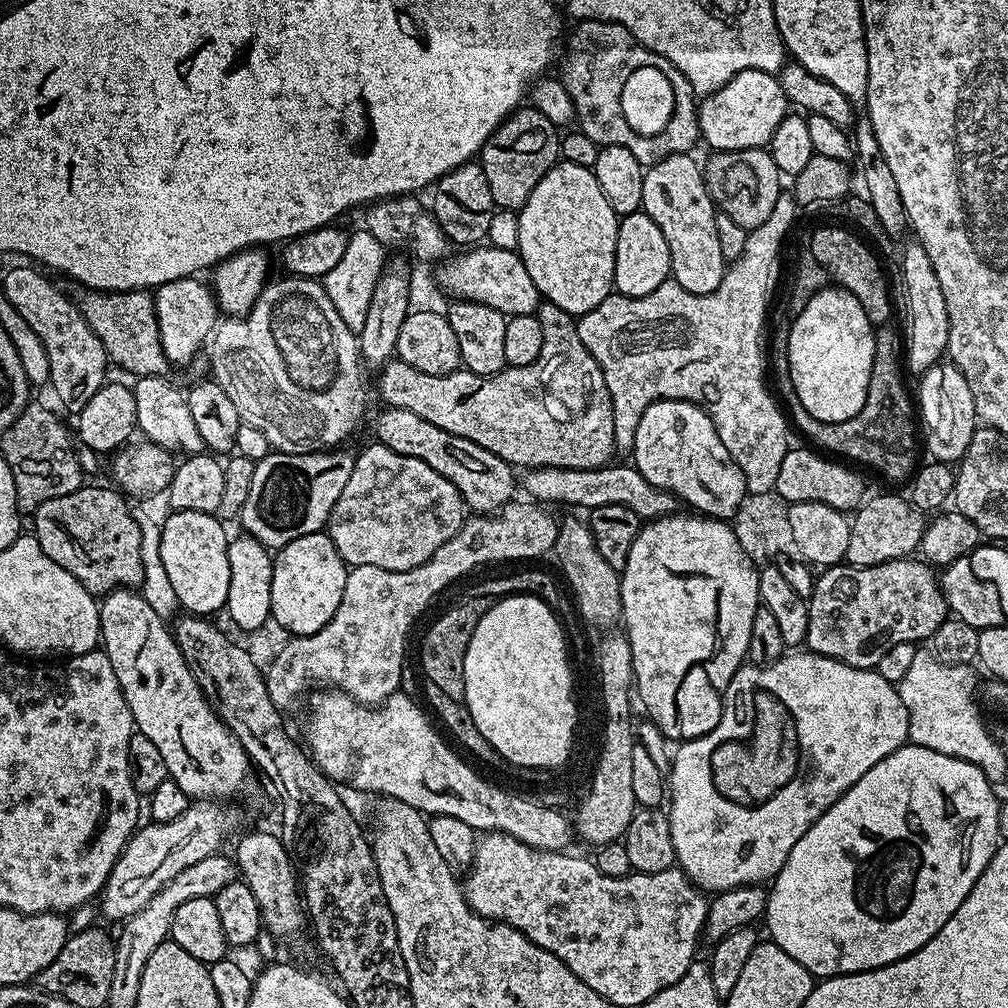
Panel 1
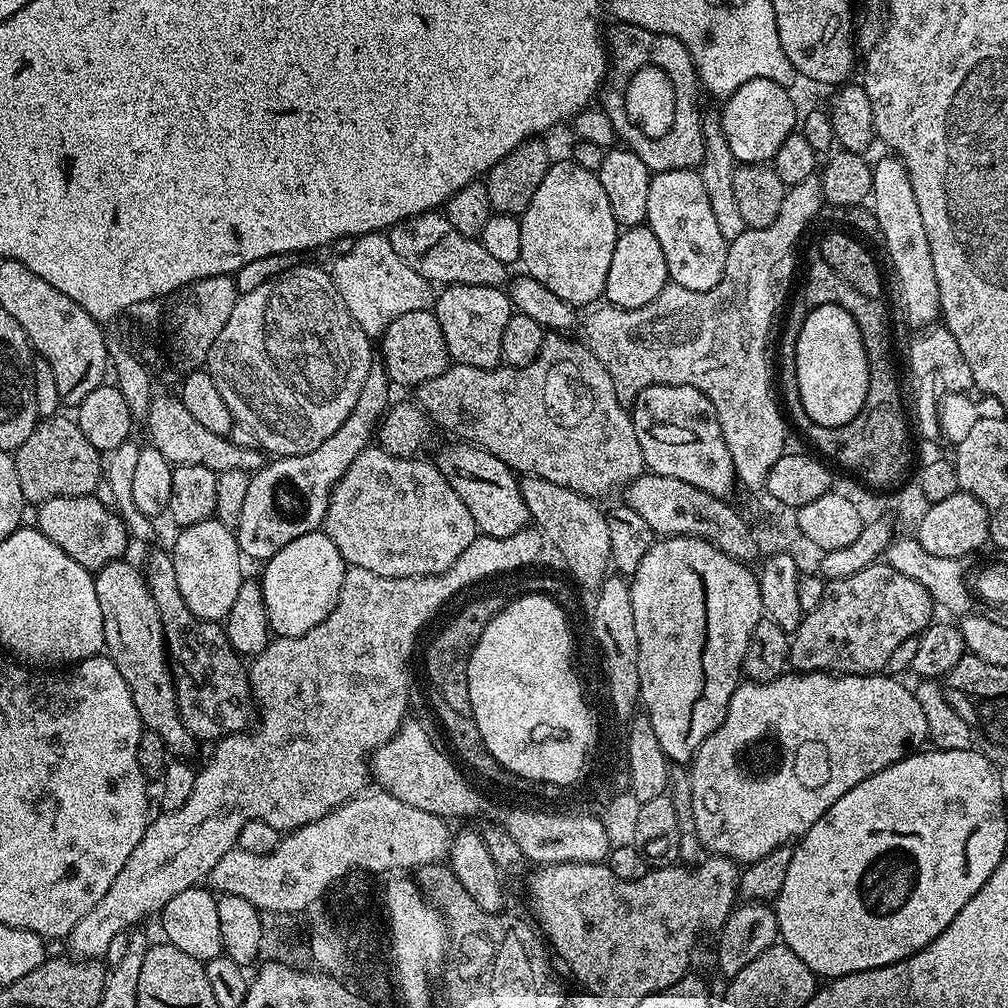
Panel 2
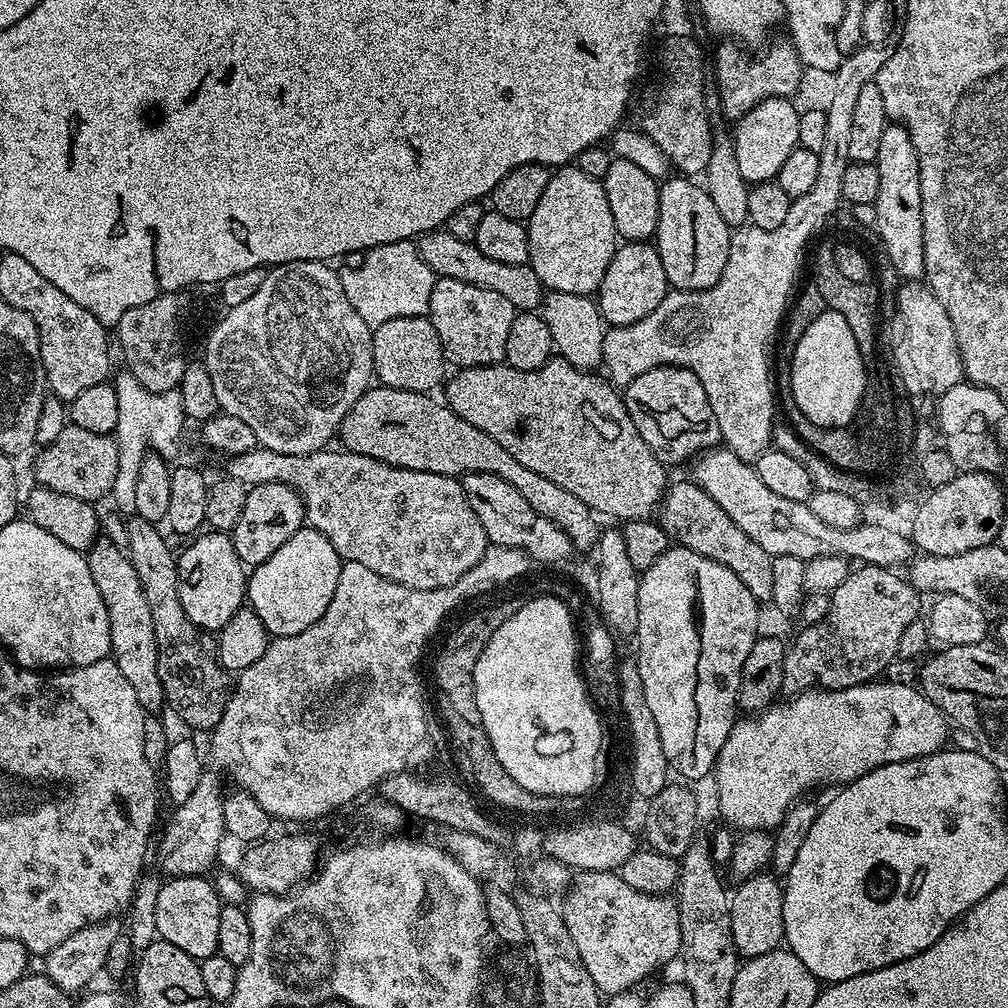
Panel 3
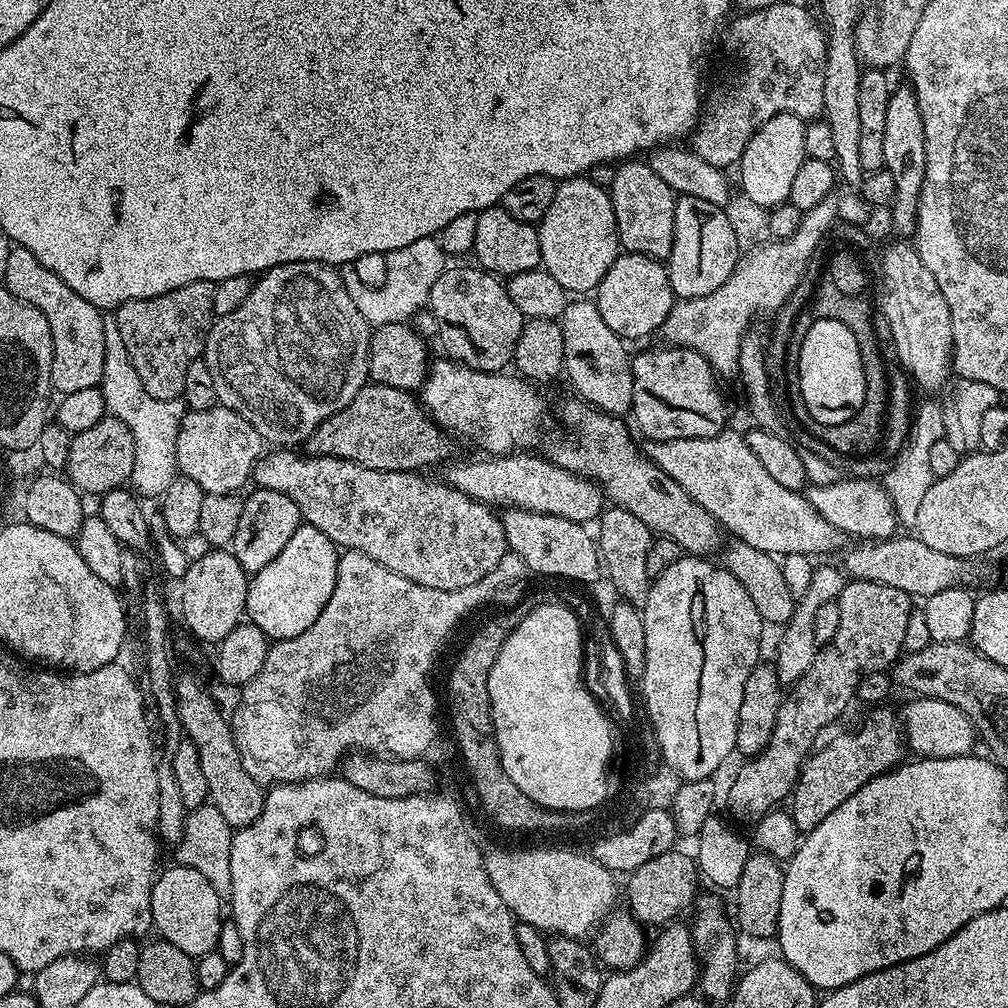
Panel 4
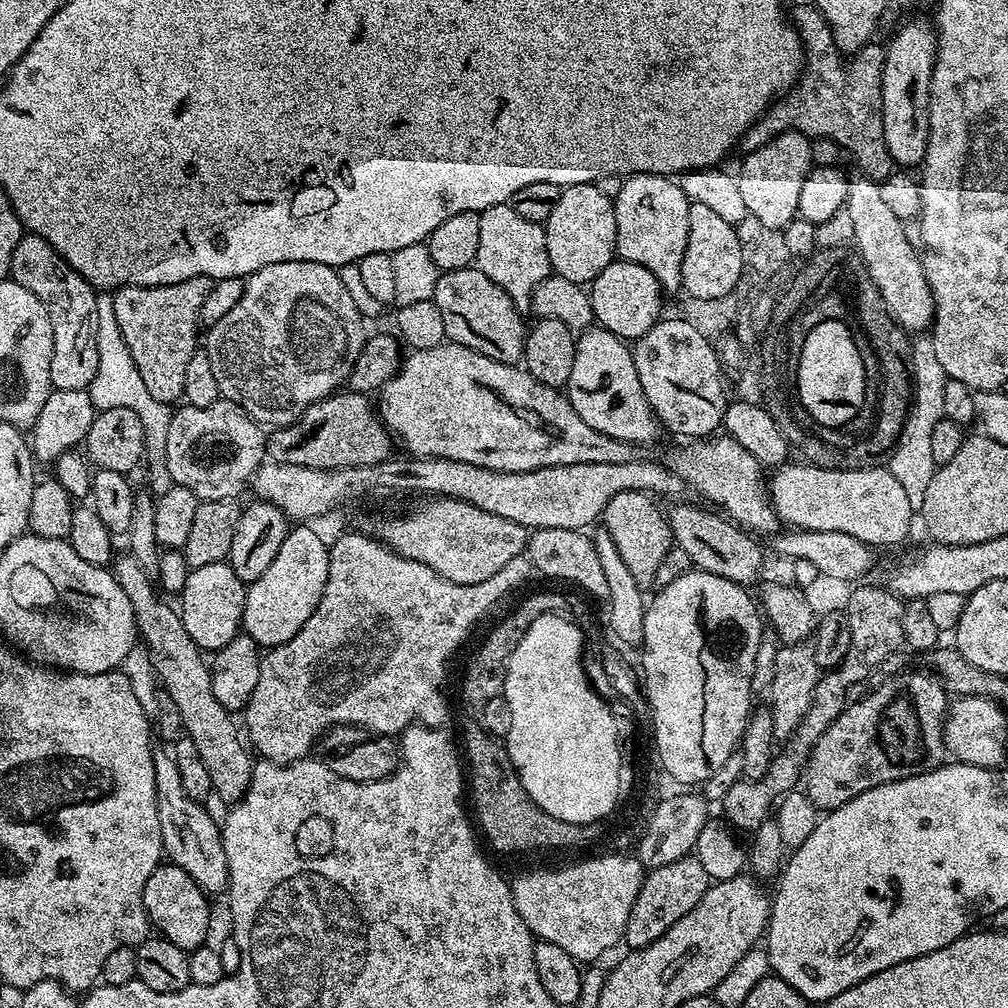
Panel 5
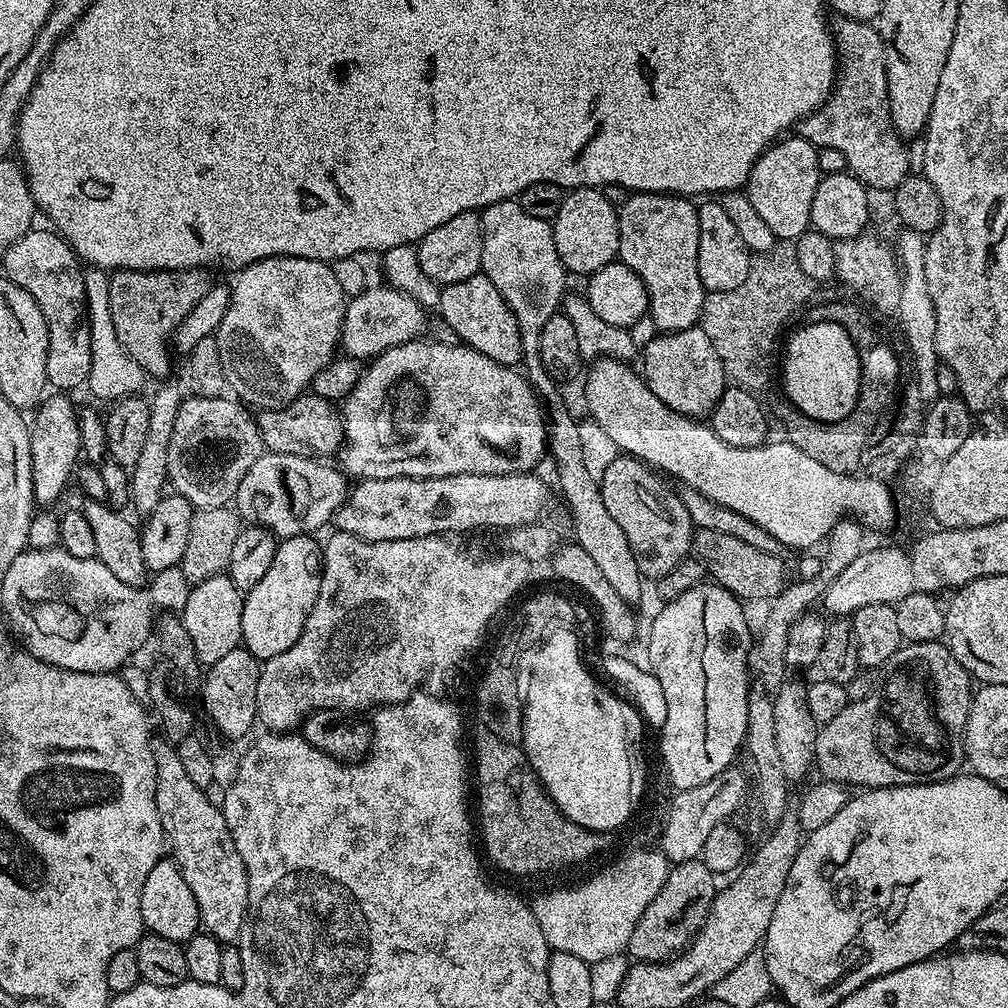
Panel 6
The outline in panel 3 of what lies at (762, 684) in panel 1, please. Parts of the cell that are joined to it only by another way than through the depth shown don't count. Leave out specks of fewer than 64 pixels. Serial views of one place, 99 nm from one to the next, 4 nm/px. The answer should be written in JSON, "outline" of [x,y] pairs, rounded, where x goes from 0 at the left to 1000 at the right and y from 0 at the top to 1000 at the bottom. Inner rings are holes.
{"outline":[[[862,677],[826,687],[793,687],[777,696],[765,698],[753,708],[731,713],[710,753],[710,798],[718,809],[717,816],[727,822],[734,821],[738,825],[769,823],[786,799],[801,787],[798,786],[801,782],[809,778],[844,778],[871,760],[910,754],[912,750],[934,745],[942,734],[940,711],[927,700],[927,696],[919,693],[912,682],[904,679]]]}

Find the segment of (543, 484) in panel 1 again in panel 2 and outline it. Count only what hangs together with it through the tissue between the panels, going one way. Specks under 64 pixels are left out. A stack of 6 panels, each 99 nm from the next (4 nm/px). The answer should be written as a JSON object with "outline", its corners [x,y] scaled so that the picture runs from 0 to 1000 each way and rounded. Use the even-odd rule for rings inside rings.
{"outline":[[[640,466],[633,475],[623,479],[621,491],[621,503],[630,506],[652,533],[690,532],[724,550],[724,554],[739,558],[746,558],[746,555],[749,557],[755,551],[747,522],[742,521],[722,501],[721,495],[700,490],[700,486],[685,482],[685,478],[677,478],[677,474],[661,474],[652,468]]]}

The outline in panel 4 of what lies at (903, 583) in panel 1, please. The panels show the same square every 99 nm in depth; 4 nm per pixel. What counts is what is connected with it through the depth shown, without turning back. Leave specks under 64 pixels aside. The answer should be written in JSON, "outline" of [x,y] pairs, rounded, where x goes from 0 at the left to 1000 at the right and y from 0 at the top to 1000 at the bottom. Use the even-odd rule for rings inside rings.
{"outline":[[[842,574],[837,580],[835,589],[829,592],[828,596],[832,606],[831,629],[827,629],[822,639],[816,640],[811,646],[808,657],[804,657],[804,663],[800,665],[800,669],[796,669],[796,673],[781,684],[780,689],[772,700],[768,728],[764,728],[764,736],[760,744],[753,750],[738,756],[722,782],[723,807],[721,806],[721,809],[727,814],[739,813],[742,819],[746,819],[761,806],[773,803],[777,799],[774,797],[777,794],[779,797],[785,791],[786,783],[790,780],[790,773],[794,770],[794,763],[798,761],[799,754],[802,753],[811,737],[810,729],[816,722],[823,721],[840,704],[841,697],[846,697],[849,682],[858,671],[868,666],[884,664],[897,647],[899,617],[903,617],[903,609],[907,606],[905,591],[891,585],[891,581]]]}

